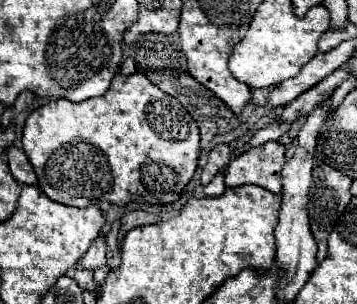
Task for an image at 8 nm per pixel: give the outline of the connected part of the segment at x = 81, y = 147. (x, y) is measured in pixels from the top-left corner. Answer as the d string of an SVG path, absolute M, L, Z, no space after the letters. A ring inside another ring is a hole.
M116 74L104 96L78 104L68 100L52 100L34 110L26 120L22 146L34 166L38 188L54 202L66 206L90 206L102 200L116 206L126 206L128 202L144 202L154 206L176 202L186 190L186 184L198 166L200 134L186 108L176 98L156 88L146 76Z

